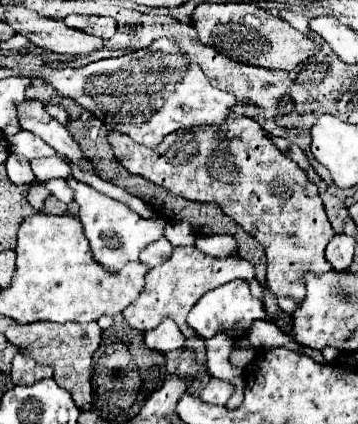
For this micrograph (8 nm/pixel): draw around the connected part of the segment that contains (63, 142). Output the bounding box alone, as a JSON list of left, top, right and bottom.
[16,98,94,174]

